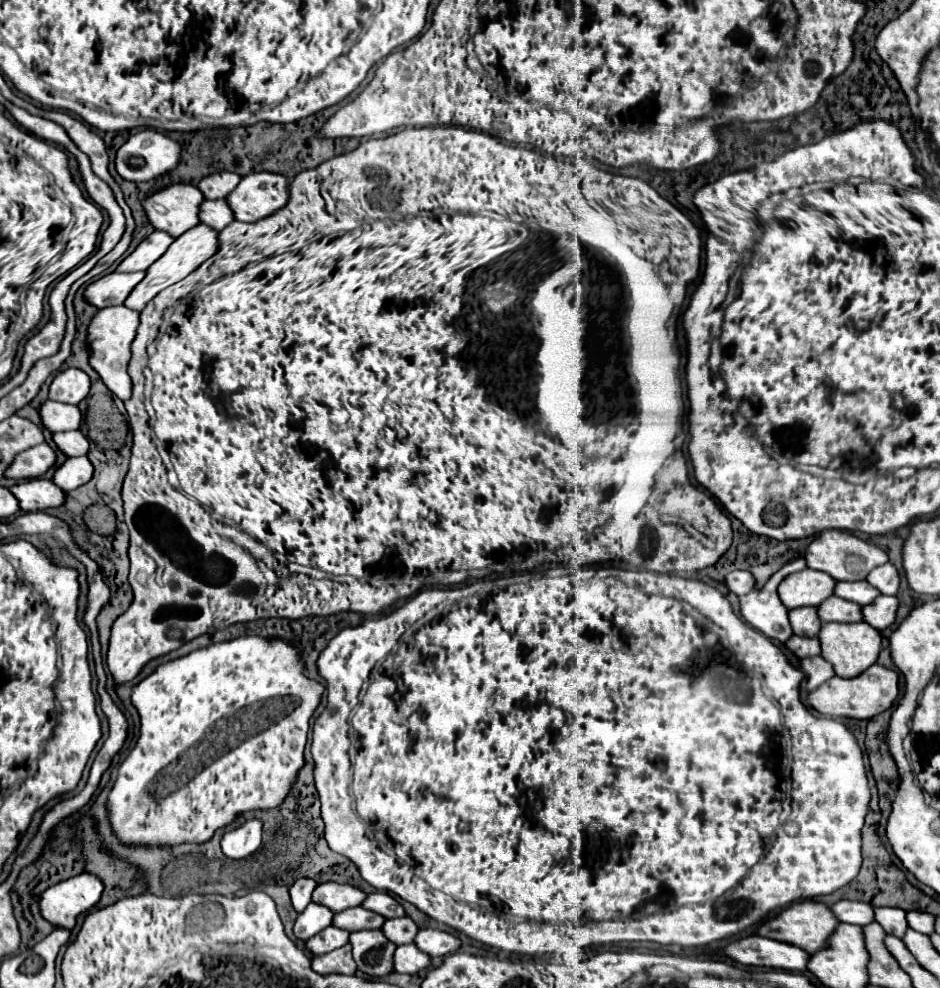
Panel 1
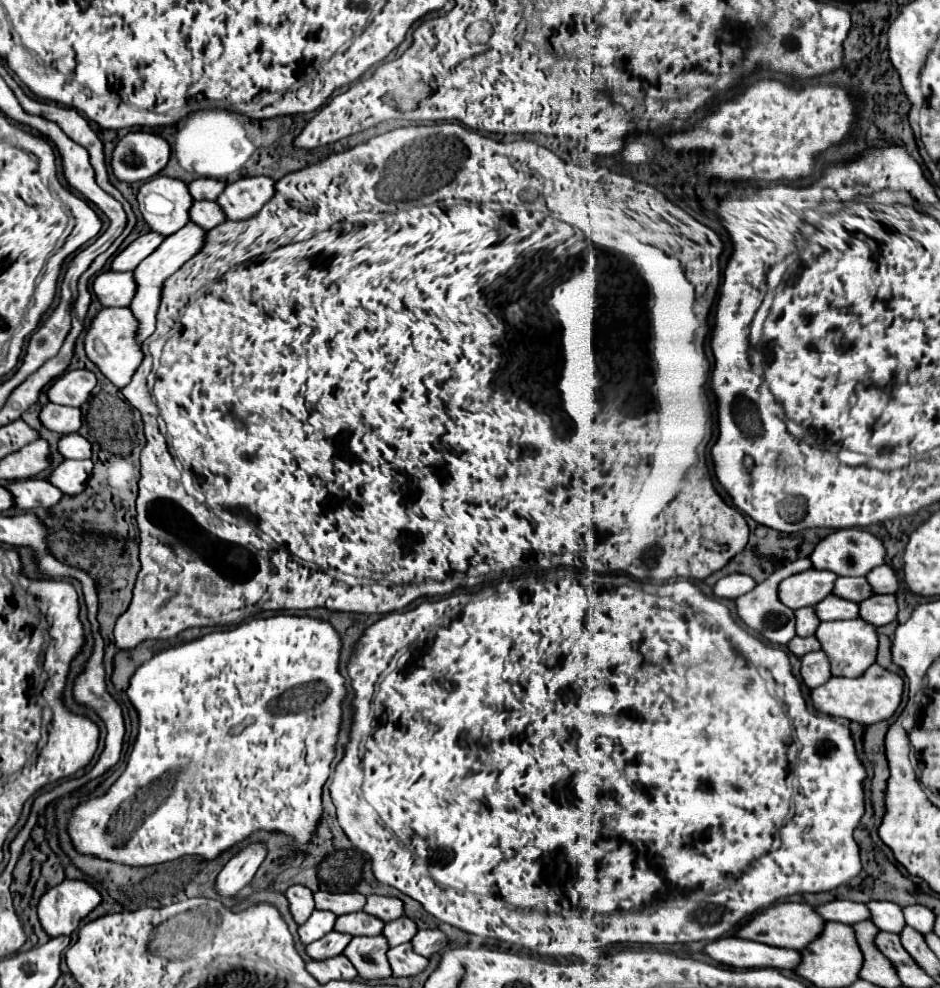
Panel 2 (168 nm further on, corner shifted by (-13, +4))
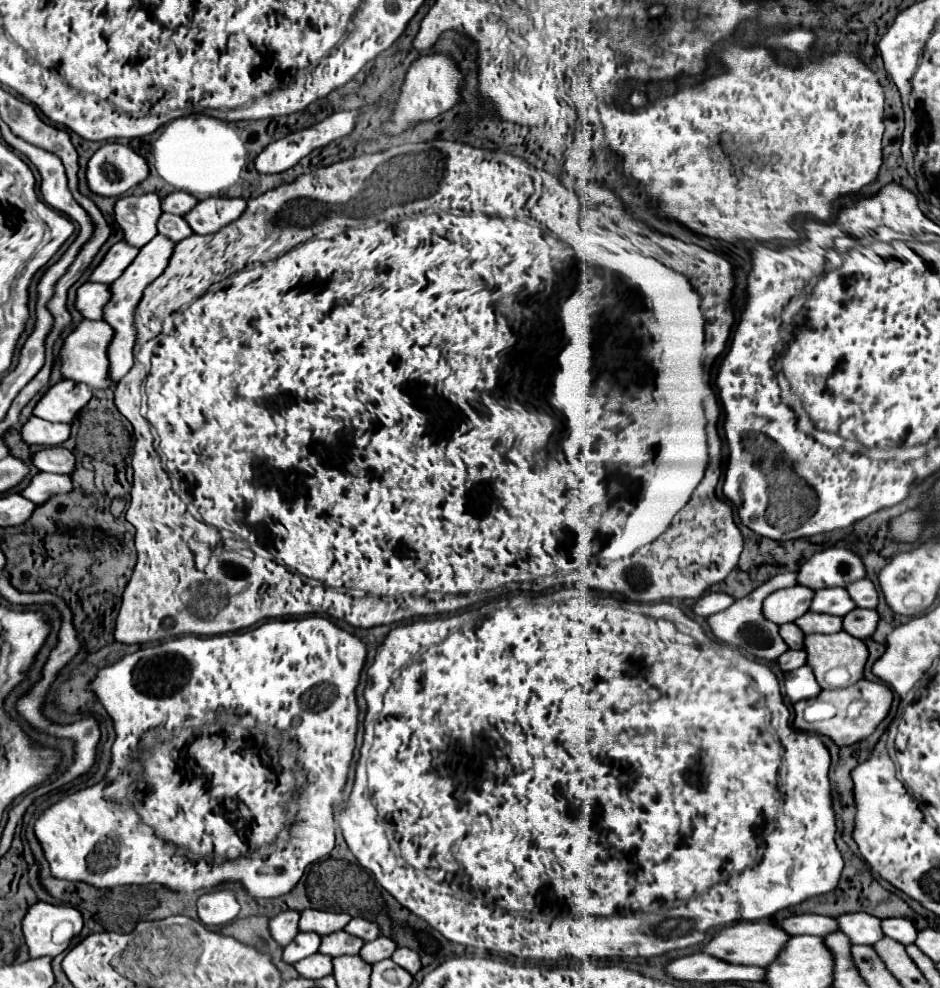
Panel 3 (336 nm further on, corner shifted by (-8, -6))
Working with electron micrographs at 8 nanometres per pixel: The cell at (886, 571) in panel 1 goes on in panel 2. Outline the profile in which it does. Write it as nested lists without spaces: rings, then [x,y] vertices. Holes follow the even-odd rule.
[[[879,565],[867,573],[867,583],[871,585],[873,593],[895,593],[897,591],[897,577],[889,565]]]

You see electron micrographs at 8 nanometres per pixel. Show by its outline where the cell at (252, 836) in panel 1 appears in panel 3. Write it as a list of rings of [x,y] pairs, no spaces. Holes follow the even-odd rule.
[[[232,889],[210,891],[198,899],[198,917],[208,927],[218,927],[234,921],[238,917],[238,911],[240,903]]]

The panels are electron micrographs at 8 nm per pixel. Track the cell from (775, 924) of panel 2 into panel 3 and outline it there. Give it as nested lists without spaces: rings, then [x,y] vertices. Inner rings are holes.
[[[748,921],[748,923],[734,923],[734,925],[728,925],[728,927],[720,929],[714,935],[714,939],[710,939],[702,947],[702,951],[710,953],[710,955],[714,955],[718,959],[724,959],[728,963],[768,967],[770,963],[774,963],[778,959],[778,955],[784,949],[786,941],[788,941],[788,933],[780,931],[778,925],[764,923],[764,921]]]

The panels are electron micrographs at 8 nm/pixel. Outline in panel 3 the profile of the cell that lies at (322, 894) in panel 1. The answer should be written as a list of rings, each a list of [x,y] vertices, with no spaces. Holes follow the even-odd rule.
[[[308,909],[302,911],[300,917],[300,931],[316,931],[320,935],[328,935],[334,931],[340,931],[348,925],[352,917],[348,917],[346,913],[330,913],[330,911],[320,911],[320,909]]]

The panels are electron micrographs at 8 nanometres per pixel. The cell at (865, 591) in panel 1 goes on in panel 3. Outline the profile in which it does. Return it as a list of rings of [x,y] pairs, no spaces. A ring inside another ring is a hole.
[[[830,587],[824,591],[816,591],[810,609],[818,613],[832,613],[844,617],[848,611],[856,609],[856,603],[852,603],[852,597],[844,587]]]

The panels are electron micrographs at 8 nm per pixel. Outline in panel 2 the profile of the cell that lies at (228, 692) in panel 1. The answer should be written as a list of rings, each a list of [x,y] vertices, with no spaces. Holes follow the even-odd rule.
[[[275,615],[269,619],[253,619],[231,631],[207,633],[199,639],[163,649],[155,653],[149,661],[141,663],[129,679],[127,697],[139,715],[139,733],[133,745],[133,751],[127,759],[127,767],[121,777],[109,787],[101,797],[93,797],[85,803],[79,803],[71,809],[67,823],[67,833],[77,853],[93,855],[105,861],[121,863],[127,867],[147,867],[167,861],[175,861],[185,855],[197,855],[205,861],[217,859],[221,853],[233,849],[245,841],[255,831],[281,831],[293,841],[309,843],[317,833],[317,825],[323,817],[321,805],[321,787],[329,777],[329,767],[335,757],[335,743],[341,731],[343,701],[347,697],[345,679],[339,673],[339,655],[341,655],[341,635],[325,619],[315,617],[297,617],[297,615]]]

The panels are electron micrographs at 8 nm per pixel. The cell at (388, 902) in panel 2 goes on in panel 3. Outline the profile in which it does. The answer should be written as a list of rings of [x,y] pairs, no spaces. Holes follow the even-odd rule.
[[[354,917],[346,927],[344,931],[348,931],[350,935],[356,935],[364,941],[374,941],[378,935],[380,935],[380,927],[376,927],[376,923],[368,921],[368,919],[362,919],[362,917]]]

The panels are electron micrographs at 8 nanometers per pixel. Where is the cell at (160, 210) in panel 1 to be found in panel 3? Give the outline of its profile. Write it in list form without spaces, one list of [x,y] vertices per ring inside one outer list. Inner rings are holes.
[[[156,193],[120,197],[114,207],[116,223],[122,227],[124,239],[134,247],[144,247],[156,237],[156,223],[162,213]]]

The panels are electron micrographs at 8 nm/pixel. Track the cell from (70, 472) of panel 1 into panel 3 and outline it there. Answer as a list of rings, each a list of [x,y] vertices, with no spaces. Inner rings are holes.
[[[38,473],[30,479],[30,485],[22,491],[22,495],[36,505],[46,503],[54,495],[70,493],[72,491],[72,477],[70,475],[54,475],[54,473]]]

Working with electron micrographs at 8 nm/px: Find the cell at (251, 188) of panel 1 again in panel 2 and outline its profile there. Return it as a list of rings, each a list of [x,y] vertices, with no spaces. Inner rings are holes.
[[[245,177],[235,183],[229,183],[225,191],[215,199],[221,207],[225,219],[249,219],[273,197],[273,179],[271,177]]]

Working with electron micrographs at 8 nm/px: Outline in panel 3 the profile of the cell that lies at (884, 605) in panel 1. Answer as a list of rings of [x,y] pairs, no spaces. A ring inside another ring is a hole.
[[[854,609],[848,615],[844,615],[844,631],[858,639],[868,639],[876,631],[880,621],[878,611],[874,609]]]

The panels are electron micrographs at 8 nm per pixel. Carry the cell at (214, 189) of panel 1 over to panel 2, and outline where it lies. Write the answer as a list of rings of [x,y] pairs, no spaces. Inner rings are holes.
[[[195,179],[187,185],[189,189],[189,195],[195,199],[195,201],[201,201],[201,199],[207,199],[207,201],[215,201],[219,197],[219,193],[225,189],[225,183],[221,181],[213,181],[213,179]]]

